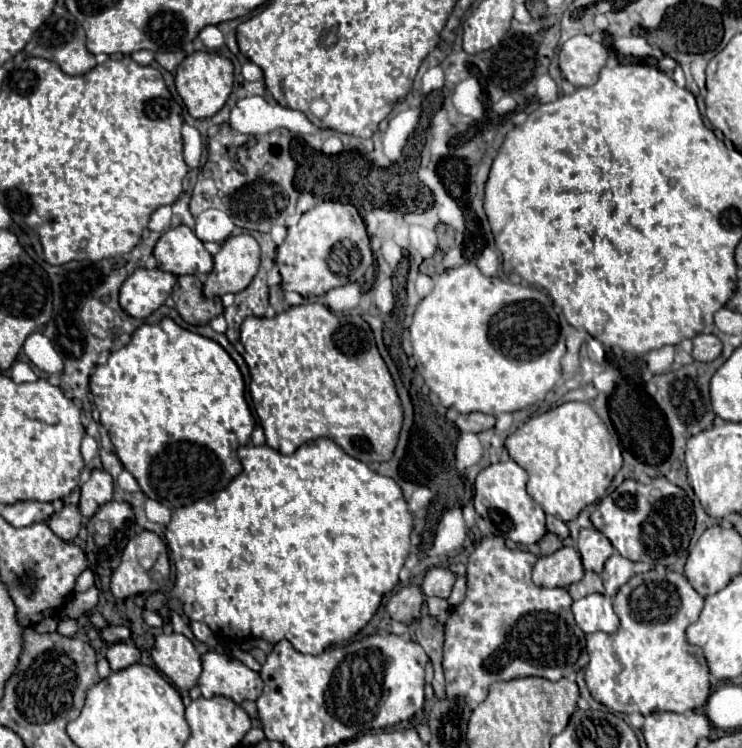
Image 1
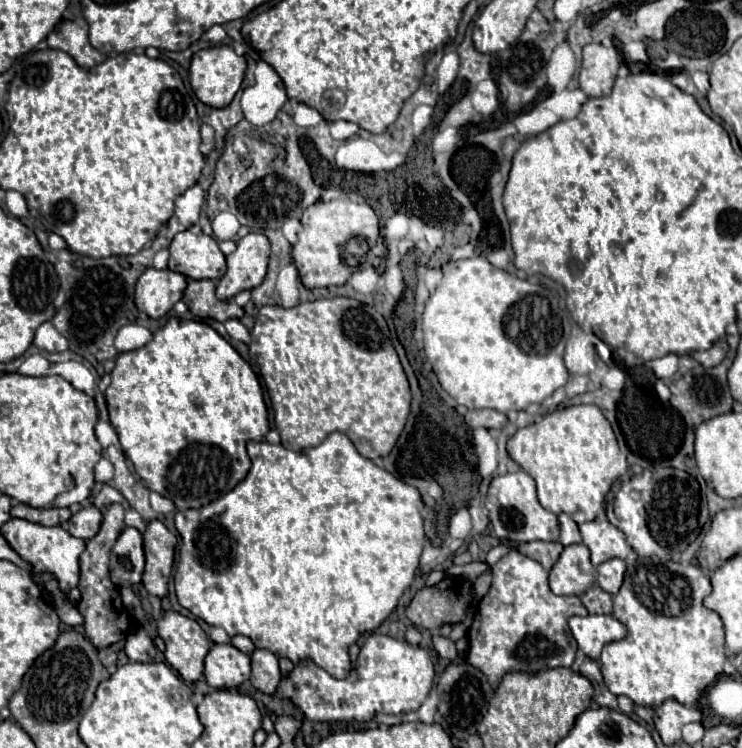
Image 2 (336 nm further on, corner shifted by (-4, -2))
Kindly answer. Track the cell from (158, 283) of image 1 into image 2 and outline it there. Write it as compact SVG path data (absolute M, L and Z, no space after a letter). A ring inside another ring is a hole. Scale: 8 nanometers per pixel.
M146 268L136 282L134 304L150 318L162 318L180 298L186 288L186 278L172 270Z

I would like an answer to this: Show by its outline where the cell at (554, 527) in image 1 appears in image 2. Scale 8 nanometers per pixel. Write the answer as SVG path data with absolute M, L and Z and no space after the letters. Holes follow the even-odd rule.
M560 514L558 516L558 522L560 522L560 542L564 546L582 542L582 536L578 532L578 526L576 526L576 522L568 514Z

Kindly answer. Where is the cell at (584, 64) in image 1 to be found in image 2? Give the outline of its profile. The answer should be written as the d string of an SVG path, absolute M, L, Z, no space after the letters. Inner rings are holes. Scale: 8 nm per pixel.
M590 42L582 48L582 68L580 68L580 88L586 96L606 96L614 84L622 56L612 43Z

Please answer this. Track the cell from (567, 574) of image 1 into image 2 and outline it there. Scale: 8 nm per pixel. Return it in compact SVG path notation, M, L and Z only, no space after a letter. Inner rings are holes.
M570 544L562 550L550 570L550 590L564 596L582 596L594 582L590 552L584 544Z

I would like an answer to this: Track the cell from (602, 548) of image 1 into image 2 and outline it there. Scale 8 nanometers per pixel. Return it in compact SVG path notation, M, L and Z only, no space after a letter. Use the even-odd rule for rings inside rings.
M608 520L580 524L580 534L590 550L594 566L610 558L626 558L630 554L630 546L626 544L624 534L618 528L614 528Z

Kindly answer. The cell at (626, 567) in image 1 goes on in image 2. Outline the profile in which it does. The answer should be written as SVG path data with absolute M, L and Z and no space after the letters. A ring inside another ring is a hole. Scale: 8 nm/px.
M612 558L604 564L600 564L596 568L598 576L596 576L596 582L602 590L606 590L608 594L616 594L622 586L622 578L624 578L624 572L626 572L626 564L624 560L620 558Z

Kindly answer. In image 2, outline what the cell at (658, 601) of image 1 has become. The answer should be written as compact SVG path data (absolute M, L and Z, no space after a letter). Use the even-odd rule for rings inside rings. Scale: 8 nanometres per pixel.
M638 558L628 566L624 584L614 596L612 612L628 628L628 634L618 642L606 644L600 656L602 676L612 694L624 694L632 698L634 704L650 708L658 708L668 698L674 698L684 706L694 706L698 702L704 690L720 678L726 658L722 620L718 618L718 614L702 606L702 600L710 594L710 590L712 586L708 576L692 564L662 564L654 558Z

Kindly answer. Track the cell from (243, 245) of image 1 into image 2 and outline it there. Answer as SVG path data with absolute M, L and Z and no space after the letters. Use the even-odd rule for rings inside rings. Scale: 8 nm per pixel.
M250 232L238 240L236 250L226 256L228 268L216 286L220 300L232 298L242 290L252 290L262 284L266 276L266 264L270 256L270 242L260 232Z

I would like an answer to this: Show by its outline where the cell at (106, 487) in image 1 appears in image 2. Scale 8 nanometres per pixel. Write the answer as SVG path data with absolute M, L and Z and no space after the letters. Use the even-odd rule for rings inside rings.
M110 504L104 512L104 520L102 520L98 534L86 542L86 550L80 554L80 584L78 584L78 588L82 592L82 600L78 602L76 608L84 616L86 636L90 638L90 642L96 648L106 648L106 646L122 640L130 626L130 618L126 616L126 612L122 608L120 592L110 582L110 576L108 576L110 548L114 546L122 528L124 528L124 508L122 508L122 504Z

